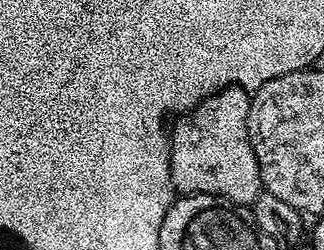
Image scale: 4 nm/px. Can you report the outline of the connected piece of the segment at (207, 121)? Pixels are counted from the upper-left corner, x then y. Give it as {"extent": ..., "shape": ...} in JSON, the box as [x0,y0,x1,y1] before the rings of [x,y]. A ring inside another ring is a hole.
{"extent":[168,88,263,206],"shape":[[[225,88],[173,121],[168,132],[170,173],[179,193],[199,192],[223,196],[239,206],[253,205],[263,186],[250,141],[250,98],[251,93],[245,88]]]}

